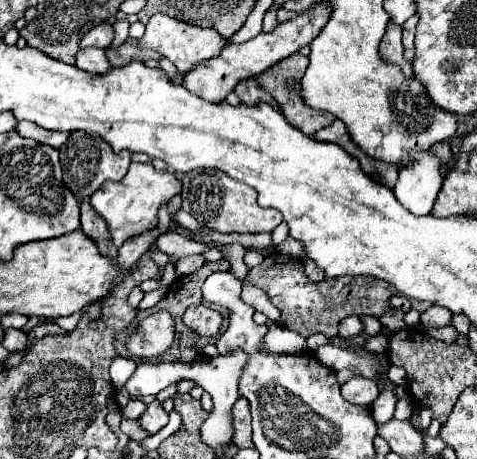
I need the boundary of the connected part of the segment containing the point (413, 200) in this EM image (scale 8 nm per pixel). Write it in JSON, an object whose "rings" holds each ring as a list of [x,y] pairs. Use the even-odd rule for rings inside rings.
{"rings":[[[433,151],[411,153],[411,163],[399,171],[393,193],[397,201],[413,215],[429,215],[441,183],[443,175],[439,171],[439,159]]]}

